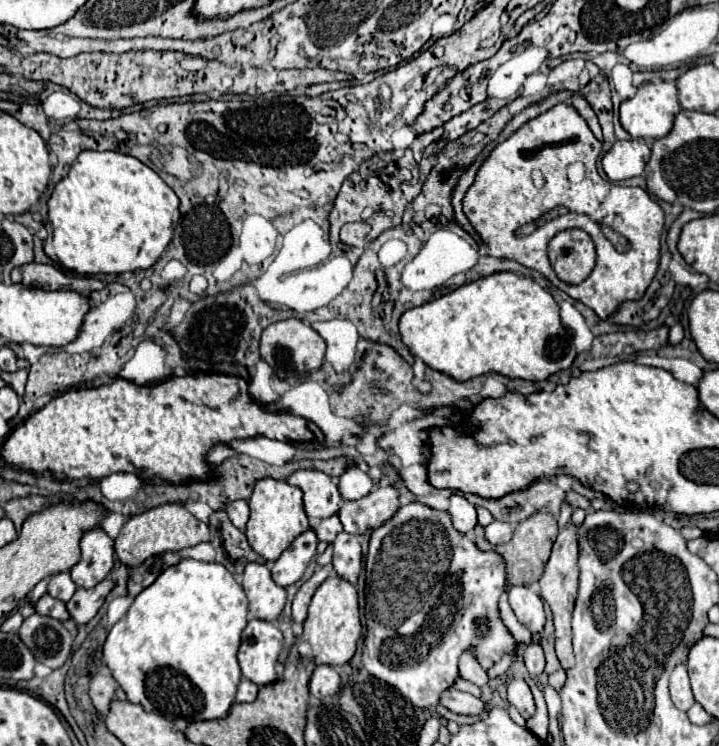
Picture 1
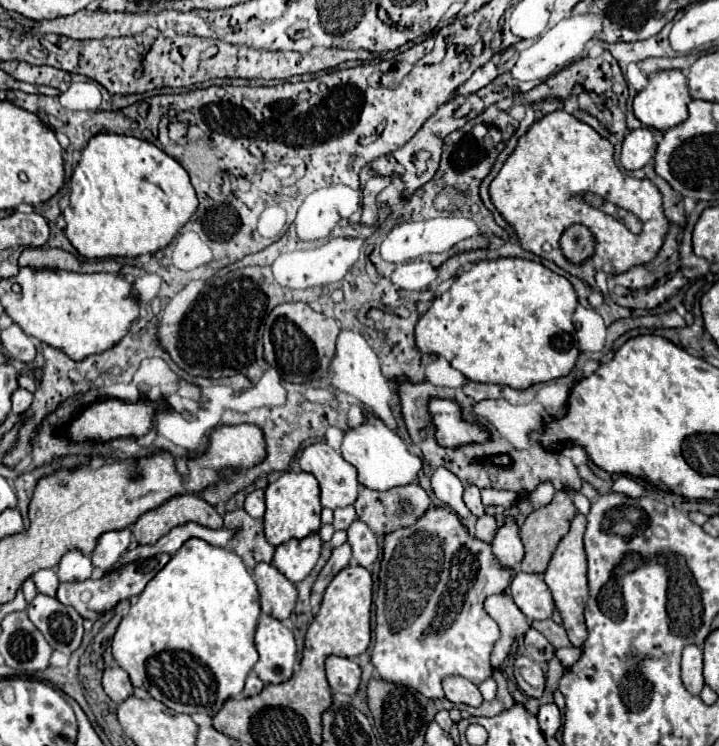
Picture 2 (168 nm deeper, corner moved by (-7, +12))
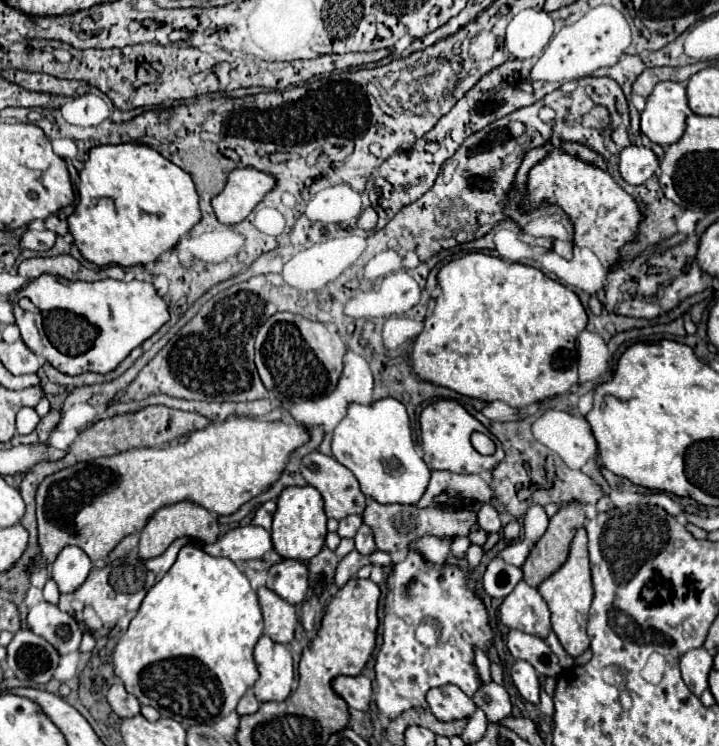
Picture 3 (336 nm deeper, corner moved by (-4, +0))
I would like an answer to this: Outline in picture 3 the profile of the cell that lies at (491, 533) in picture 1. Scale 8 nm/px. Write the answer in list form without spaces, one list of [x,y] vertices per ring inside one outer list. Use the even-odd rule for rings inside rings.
[[[494,556],[484,572],[484,590],[492,598],[508,596],[514,586],[522,580],[522,570],[518,566],[510,566],[500,556]]]

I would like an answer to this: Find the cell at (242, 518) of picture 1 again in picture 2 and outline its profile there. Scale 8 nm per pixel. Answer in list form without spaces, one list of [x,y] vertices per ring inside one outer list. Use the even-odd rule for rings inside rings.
[[[253,490],[245,500],[245,512],[253,518],[263,518],[265,514],[265,492]]]

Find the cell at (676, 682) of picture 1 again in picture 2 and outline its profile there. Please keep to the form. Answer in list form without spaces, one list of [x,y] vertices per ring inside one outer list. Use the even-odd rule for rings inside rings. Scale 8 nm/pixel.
[[[685,646],[681,660],[681,678],[691,694],[699,694],[703,688],[703,652],[699,646]]]

